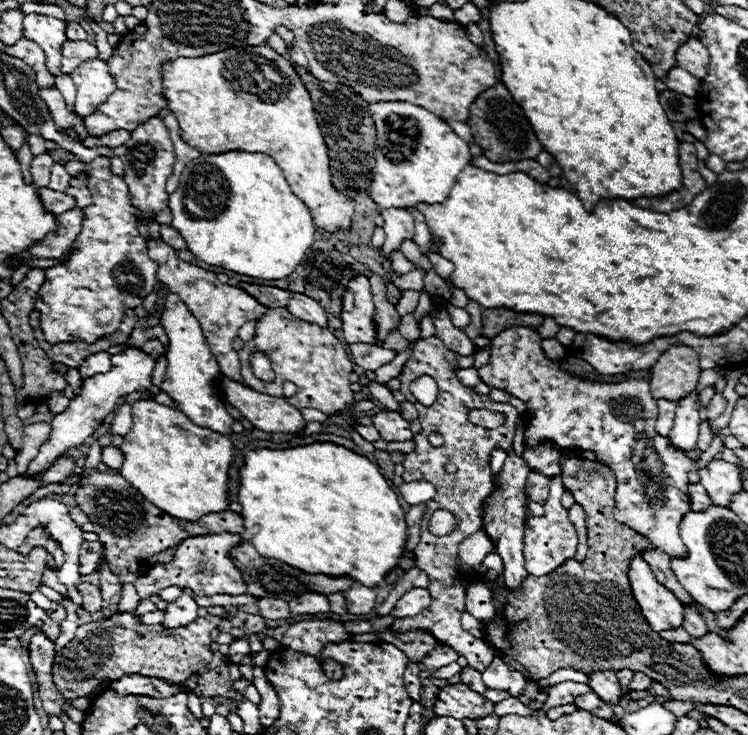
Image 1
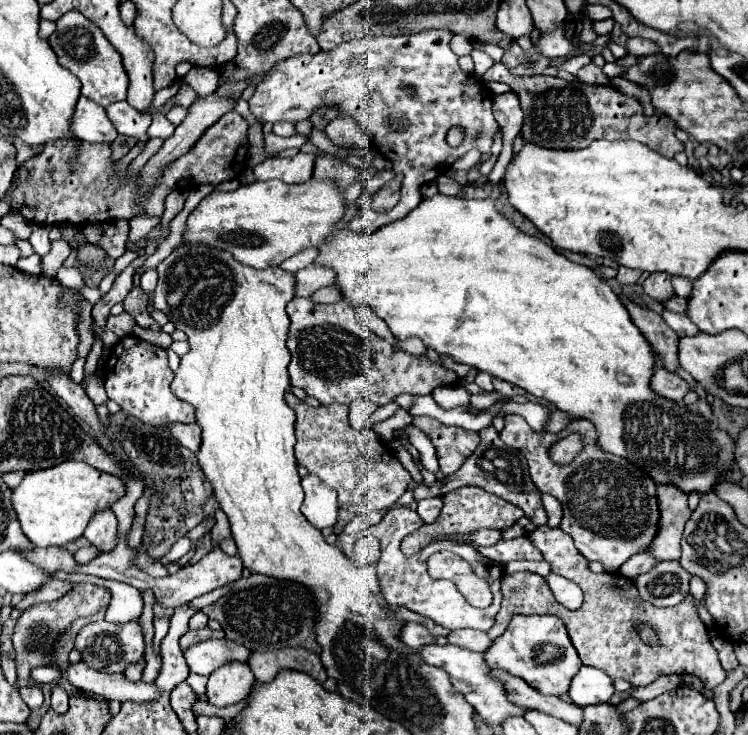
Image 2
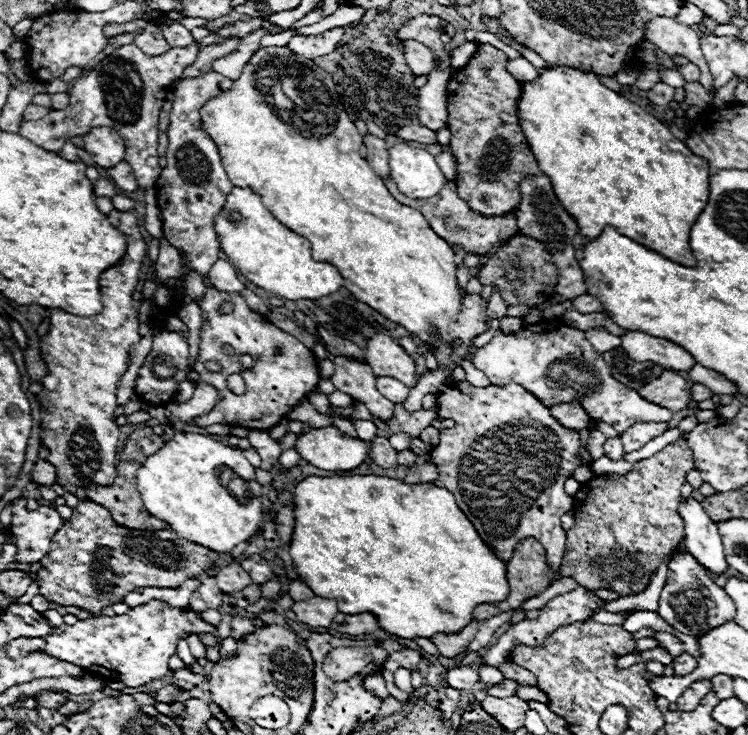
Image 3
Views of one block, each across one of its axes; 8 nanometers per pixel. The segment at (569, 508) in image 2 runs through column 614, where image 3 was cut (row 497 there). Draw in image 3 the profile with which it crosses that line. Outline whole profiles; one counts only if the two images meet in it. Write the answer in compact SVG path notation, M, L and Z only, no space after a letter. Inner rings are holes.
M462 382L462 384L458 384L458 386L450 386L450 388L440 396L440 420L446 420L446 418L452 418L452 420L456 422L456 428L440 430L440 444L434 446L432 452L430 452L434 464L436 464L438 470L440 470L436 484L448 488L448 490L456 496L456 504L462 508L462 512L468 516L468 520L472 520L472 524L474 524L474 528L480 532L482 540L484 540L486 544L490 544L490 546L500 554L500 558L502 558L504 562L510 560L510 554L512 554L514 546L516 546L522 538L532 536L532 538L540 540L542 546L546 548L546 554L548 554L546 560L548 560L548 564L550 564L552 568L558 568L560 562L562 562L562 556L564 556L564 542L566 542L566 532L564 532L562 526L560 526L560 516L566 514L568 510L572 510L572 496L566 496L566 492L564 492L564 482L566 482L566 478L570 478L570 476L574 474L574 470L576 470L576 466L578 466L580 462L584 462L584 464L588 464L588 466L592 466L592 462L594 462L594 458L590 456L588 448L586 448L586 446L580 446L580 434L578 434L576 430L564 428L564 426L550 414L550 408L544 406L544 404L540 404L540 400L538 400L536 396L532 396L532 392L528 392L528 390L522 388L520 384L476 388L476 386L472 386L472 384Z

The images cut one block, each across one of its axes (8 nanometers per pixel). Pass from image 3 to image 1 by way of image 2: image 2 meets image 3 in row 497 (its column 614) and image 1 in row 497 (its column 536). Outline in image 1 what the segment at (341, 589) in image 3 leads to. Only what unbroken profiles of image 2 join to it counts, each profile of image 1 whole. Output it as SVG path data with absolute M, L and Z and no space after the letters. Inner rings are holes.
M322 442L322 444L310 444L310 446L296 446L296 448L288 448L288 450L268 450L268 448L260 448L260 450L252 450L246 454L244 460L244 468L240 470L240 490L238 490L238 502L242 504L242 518L244 518L244 538L248 538L252 542L252 546L266 558L274 558L280 562L286 562L292 568L298 568L302 572L308 574L326 574L326 576L348 576L368 588L376 588L400 562L400 558L404 556L404 544L408 540L406 534L406 518L404 518L404 508L398 502L396 492L390 488L388 480L384 478L384 474L380 472L380 468L376 464L372 464L368 458L354 454L352 450L338 446L338 444L330 444L330 442Z

